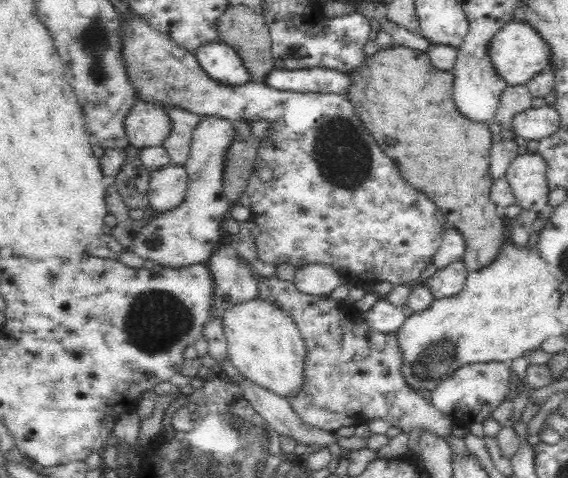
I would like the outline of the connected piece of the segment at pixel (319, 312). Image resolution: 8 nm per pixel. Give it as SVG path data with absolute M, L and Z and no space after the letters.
M276 276L259 279L258 295L273 300L283 308L298 325L298 331L305 343L302 386L296 392L286 395L290 408L305 424L323 431L335 432L340 427L358 426L372 419L384 419L403 433L428 431L437 437L451 436L454 427L452 419L443 415L421 393L413 391L401 377L399 371L400 352L395 332L382 333L367 326L365 318L354 304L336 300L330 295L309 295L301 293L293 282L285 282Z

